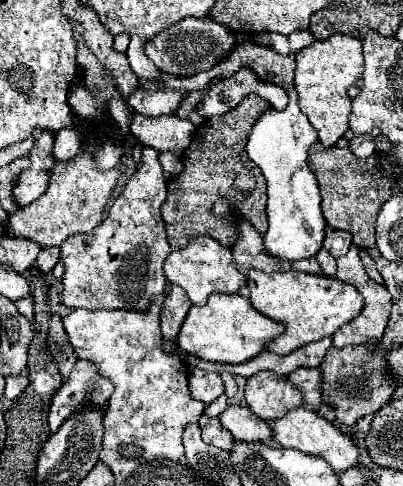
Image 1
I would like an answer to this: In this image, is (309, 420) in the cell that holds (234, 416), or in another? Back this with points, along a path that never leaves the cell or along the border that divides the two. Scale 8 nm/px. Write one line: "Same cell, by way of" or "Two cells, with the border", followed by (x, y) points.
Two cells, with the border (268, 422), (268, 424), (271, 426), (271, 429), (273, 430), (273, 443)

